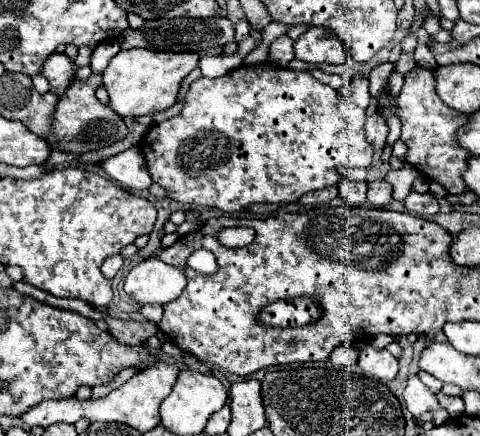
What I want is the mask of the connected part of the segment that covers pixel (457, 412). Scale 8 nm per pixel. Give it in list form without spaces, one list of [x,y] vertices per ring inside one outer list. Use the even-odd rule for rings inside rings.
[[[438,392],[436,396],[438,396],[440,404],[444,404],[444,408],[448,410],[450,416],[462,416],[464,414],[464,402],[462,402],[460,396],[454,396],[452,398],[452,396],[444,396],[442,392]]]

